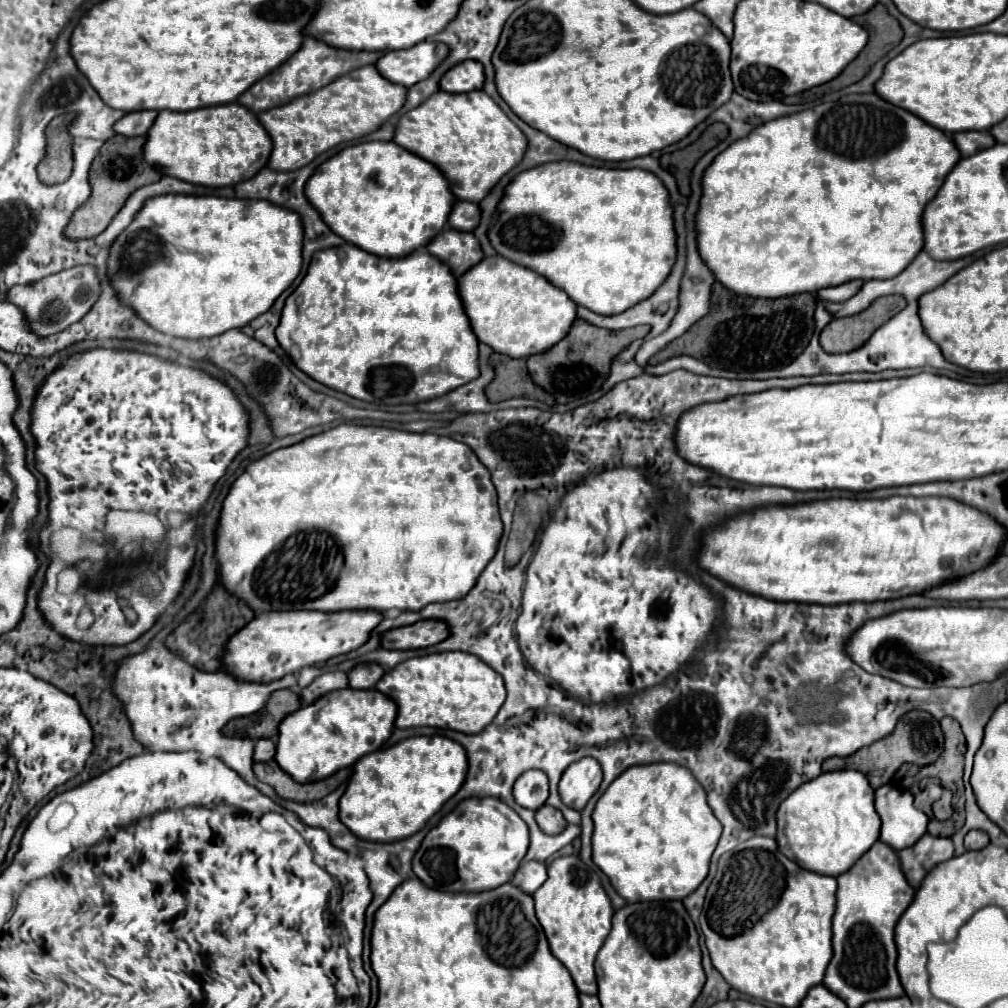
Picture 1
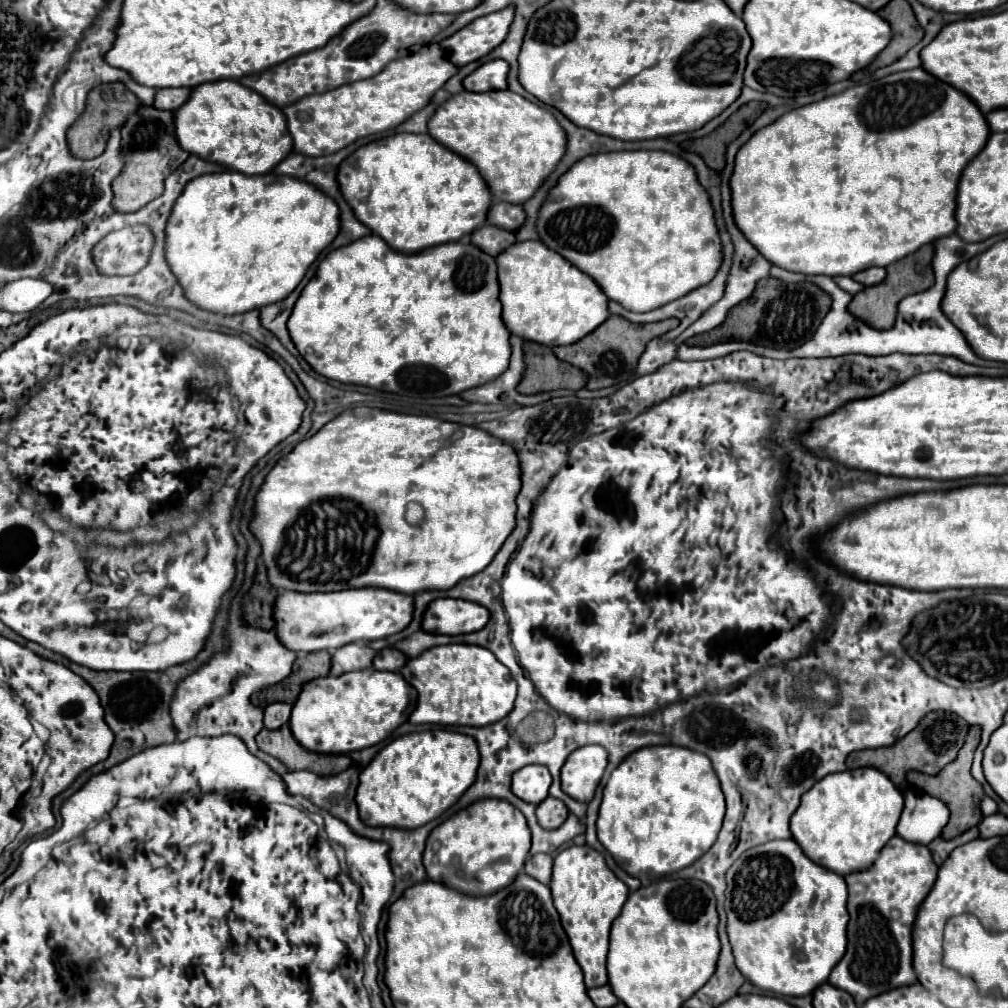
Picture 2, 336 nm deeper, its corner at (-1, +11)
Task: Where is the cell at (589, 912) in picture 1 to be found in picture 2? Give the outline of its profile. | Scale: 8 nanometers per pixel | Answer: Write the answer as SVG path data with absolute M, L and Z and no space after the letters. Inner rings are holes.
M569 846L557 854L553 862L551 894L555 908L561 916L561 924L569 936L569 942L575 952L575 960L585 974L585 986L605 986L607 984L607 952L609 952L609 928L619 916L629 888L621 882L605 864L605 858L591 846Z

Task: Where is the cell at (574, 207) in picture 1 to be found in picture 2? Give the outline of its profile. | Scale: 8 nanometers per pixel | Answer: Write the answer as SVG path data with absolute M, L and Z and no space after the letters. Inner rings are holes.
M637 150L637 152L611 152L611 154L595 154L595 156L587 156L583 160L579 160L569 172L565 172L561 176L561 180L557 182L557 186L551 190L547 202L543 204L541 212L539 212L539 220L537 220L537 232L541 242L545 242L551 250L559 252L563 258L567 258L571 264L575 264L577 268L581 268L581 272L589 274L601 288L603 292L619 302L621 306L625 306L631 312L651 312L655 308L661 308L673 300L683 298L685 294L689 294L691 290L705 286L707 282L713 280L713 276L717 274L721 262L723 262L723 244L719 238L719 230L715 224L715 214L713 214L713 206L709 200L707 190L699 184L697 180L697 172L695 168L669 152L661 152L661 150Z

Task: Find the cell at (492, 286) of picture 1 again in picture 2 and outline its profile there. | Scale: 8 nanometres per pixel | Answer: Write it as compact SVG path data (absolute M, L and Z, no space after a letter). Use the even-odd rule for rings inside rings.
M539 240L513 244L499 254L497 266L503 320L511 334L547 346L563 346L579 342L609 318L609 298L595 280Z

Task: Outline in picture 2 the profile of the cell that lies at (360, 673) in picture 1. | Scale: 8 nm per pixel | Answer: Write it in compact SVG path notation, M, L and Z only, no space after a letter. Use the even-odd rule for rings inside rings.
M383 648L381 652L377 652L373 666L377 670L389 670L389 672L397 672L403 668L403 664L407 662L407 656L397 650L397 648Z

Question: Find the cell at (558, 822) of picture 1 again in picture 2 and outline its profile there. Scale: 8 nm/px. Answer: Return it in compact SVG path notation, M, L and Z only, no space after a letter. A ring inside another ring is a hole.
M545 798L539 806L537 806L537 822L545 828L545 830L555 830L559 828L569 816L567 806L557 800L557 798Z

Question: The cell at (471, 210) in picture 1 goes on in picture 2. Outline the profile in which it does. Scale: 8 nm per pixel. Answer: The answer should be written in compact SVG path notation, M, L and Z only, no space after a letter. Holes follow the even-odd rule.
M497 202L489 210L489 222L495 222L497 226L505 230L517 232L525 224L525 210L523 206L517 204L507 204L507 202Z

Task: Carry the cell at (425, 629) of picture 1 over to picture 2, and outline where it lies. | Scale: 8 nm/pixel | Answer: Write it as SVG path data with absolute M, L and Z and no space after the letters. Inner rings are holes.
M437 598L429 604L423 630L435 634L469 634L485 628L489 622L489 612L481 604L453 600L453 598Z

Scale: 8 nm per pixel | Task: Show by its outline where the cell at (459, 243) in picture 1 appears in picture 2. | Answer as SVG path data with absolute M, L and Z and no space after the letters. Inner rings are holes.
M483 224L471 234L471 242L475 242L481 250L485 250L491 256L499 256L503 250L513 246L517 242L515 232L507 232L495 224Z

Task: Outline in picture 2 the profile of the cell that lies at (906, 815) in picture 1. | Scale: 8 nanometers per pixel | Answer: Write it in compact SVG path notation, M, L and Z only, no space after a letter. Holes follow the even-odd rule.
M921 790L905 792L905 810L897 826L897 836L907 842L929 844L941 836L943 826L949 820L949 808Z

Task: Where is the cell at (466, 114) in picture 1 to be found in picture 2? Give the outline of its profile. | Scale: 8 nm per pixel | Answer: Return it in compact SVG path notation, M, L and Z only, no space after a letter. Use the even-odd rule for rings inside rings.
M491 90L491 92L461 92L451 96L443 106L437 108L433 118L429 120L429 134L441 142L443 146L451 148L465 160L477 166L481 176L485 178L495 202L509 202L509 204L523 204L537 188L545 182L545 178L557 168L561 158L567 150L567 132L561 128L557 118L529 102L527 98L511 92L511 90Z

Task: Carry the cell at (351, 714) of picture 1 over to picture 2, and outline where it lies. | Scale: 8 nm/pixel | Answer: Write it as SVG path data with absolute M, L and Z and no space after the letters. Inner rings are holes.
M375 668L325 676L307 682L293 704L289 728L293 736L311 752L347 754L385 740L415 710L415 688L399 672L379 672Z

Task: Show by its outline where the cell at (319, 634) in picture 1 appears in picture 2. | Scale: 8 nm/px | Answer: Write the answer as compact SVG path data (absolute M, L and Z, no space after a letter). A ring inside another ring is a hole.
M357 588L325 594L285 592L275 602L275 630L279 640L295 652L337 650L351 642L371 642L405 630L413 618L413 596L385 588Z

